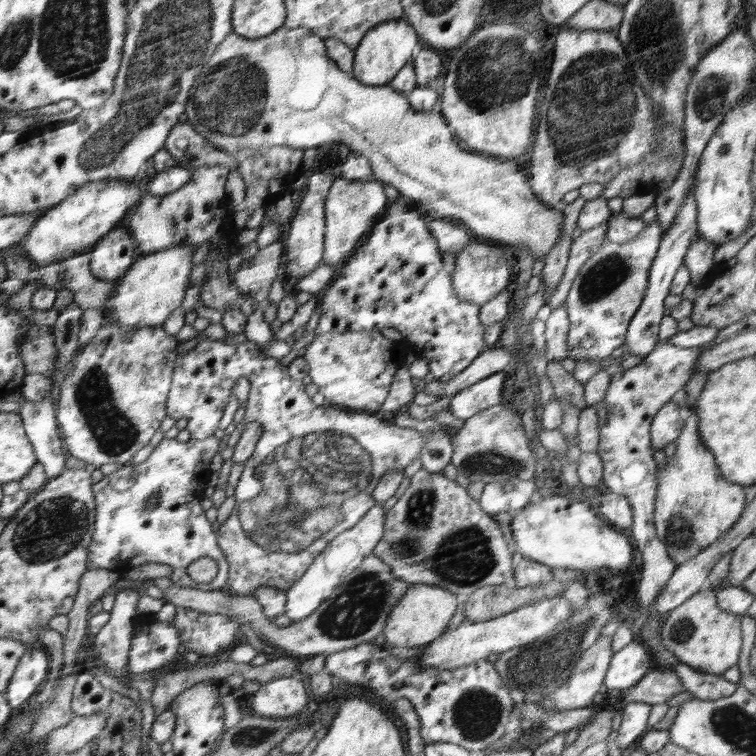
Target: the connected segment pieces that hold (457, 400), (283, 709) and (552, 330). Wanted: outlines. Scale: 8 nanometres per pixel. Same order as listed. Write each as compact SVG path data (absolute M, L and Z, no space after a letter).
M505 370L496 372L457 392L447 407L450 414L459 420L466 420L474 414L500 403L505 378Z
M290 676L264 683L247 700L256 715L284 718L309 711L306 706L310 698L301 678Z
M566 303L558 305L554 311L551 312L549 318L544 321L545 324L545 338L546 338L546 358L549 361L566 358L567 352L567 334L569 332L568 311L566 311Z

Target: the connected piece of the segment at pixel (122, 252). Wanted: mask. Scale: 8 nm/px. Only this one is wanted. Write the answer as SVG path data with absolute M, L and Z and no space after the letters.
M126 227L111 230L90 252L91 272L100 280L118 280L132 266L132 254L134 242L126 232Z

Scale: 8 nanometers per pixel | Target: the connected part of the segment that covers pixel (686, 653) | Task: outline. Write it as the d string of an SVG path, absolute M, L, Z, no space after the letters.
M700 589L671 610L661 635L665 648L672 651L680 661L697 671L710 674L722 675L736 666L742 646L740 616L722 610L713 589Z

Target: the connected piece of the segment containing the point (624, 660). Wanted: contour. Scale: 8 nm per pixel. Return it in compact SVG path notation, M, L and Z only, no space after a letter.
M636 640L615 652L605 677L604 690L613 688L622 690L635 685L652 670L648 660L649 655L650 651L646 651L646 648Z

